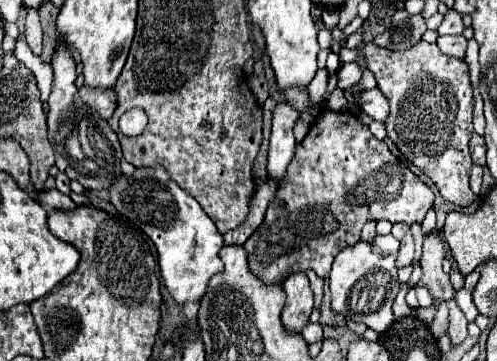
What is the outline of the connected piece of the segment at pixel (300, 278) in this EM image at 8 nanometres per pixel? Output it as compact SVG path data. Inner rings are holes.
M304 272L290 274L284 284L286 292L286 304L282 310L282 324L288 334L300 334L302 328L310 322L312 314L312 290L308 276Z

